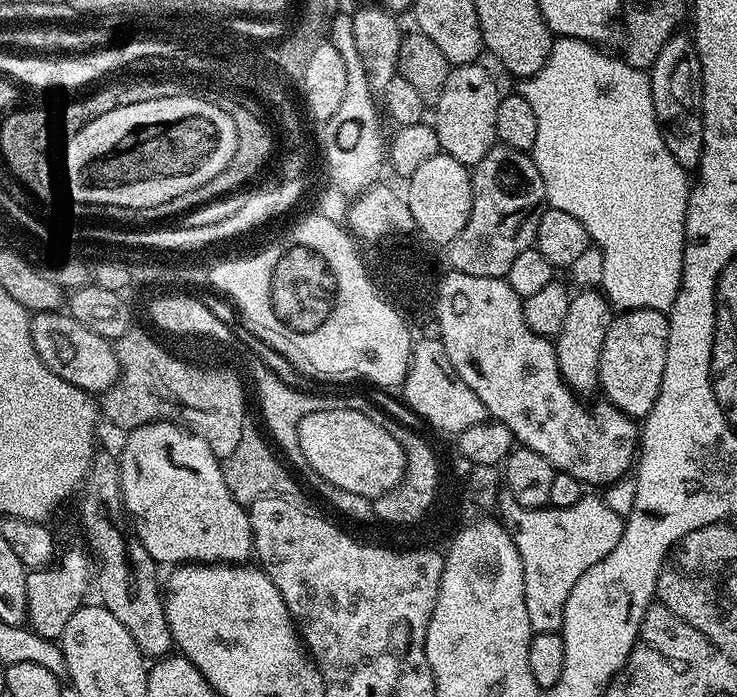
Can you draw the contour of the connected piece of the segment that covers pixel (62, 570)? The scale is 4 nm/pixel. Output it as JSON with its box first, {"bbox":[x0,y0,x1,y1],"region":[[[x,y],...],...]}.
{"bbox":[26,547,94,641],"region":[[[83,547],[72,548],[68,553],[61,555],[58,562],[46,568],[29,571],[26,578],[26,598],[28,599],[27,623],[33,632],[47,640],[59,641],[61,634],[66,630],[66,622],[70,622],[70,614],[81,608],[86,602],[84,596],[88,592],[88,583],[94,580],[94,560]]]}

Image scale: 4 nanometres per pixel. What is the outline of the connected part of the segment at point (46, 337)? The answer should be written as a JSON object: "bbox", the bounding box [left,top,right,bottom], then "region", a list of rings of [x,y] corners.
{"bbox":[30,311,120,394],"region":[[[63,311],[35,313],[30,319],[30,338],[38,358],[42,358],[51,372],[84,392],[103,394],[120,377],[120,363],[113,341],[82,326]]]}

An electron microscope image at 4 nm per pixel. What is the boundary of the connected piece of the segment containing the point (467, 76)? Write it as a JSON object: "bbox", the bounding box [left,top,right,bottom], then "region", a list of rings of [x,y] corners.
{"bbox":[434,62,502,166],"region":[[[480,62],[455,65],[449,71],[446,86],[442,86],[442,94],[434,105],[434,127],[441,153],[469,166],[482,162],[482,158],[486,158],[486,154],[498,144],[496,123],[502,89],[482,65]]]}

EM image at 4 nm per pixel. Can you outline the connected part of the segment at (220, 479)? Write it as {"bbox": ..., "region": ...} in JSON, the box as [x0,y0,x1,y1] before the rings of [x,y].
{"bbox":[118,420,253,566],"region":[[[170,420],[144,424],[129,431],[123,438],[124,449],[118,453],[118,459],[124,510],[130,517],[135,539],[157,565],[179,566],[213,562],[238,565],[253,559],[248,508],[230,494],[221,461],[212,453],[203,438],[188,427]]]}

